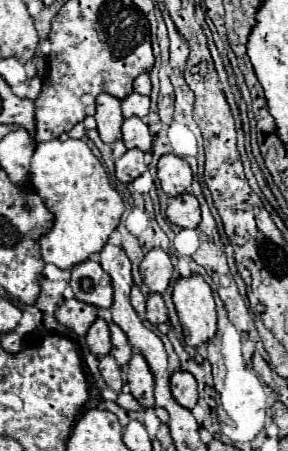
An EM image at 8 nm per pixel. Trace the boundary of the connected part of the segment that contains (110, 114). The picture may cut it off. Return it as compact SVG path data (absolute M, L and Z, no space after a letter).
M102 92L98 98L96 98L96 124L98 124L98 134L102 138L102 142L116 142L122 138L122 132L120 132L120 124L124 120L122 112L120 112L120 100Z

